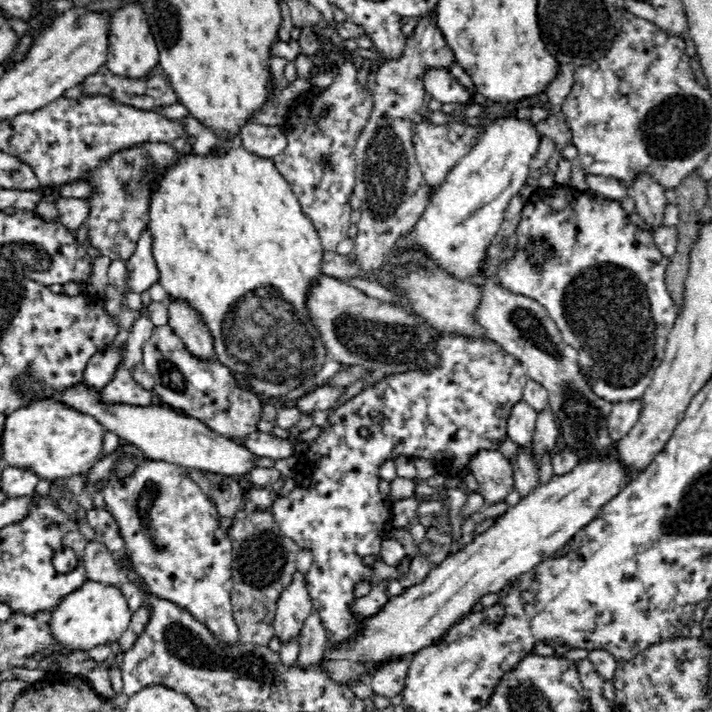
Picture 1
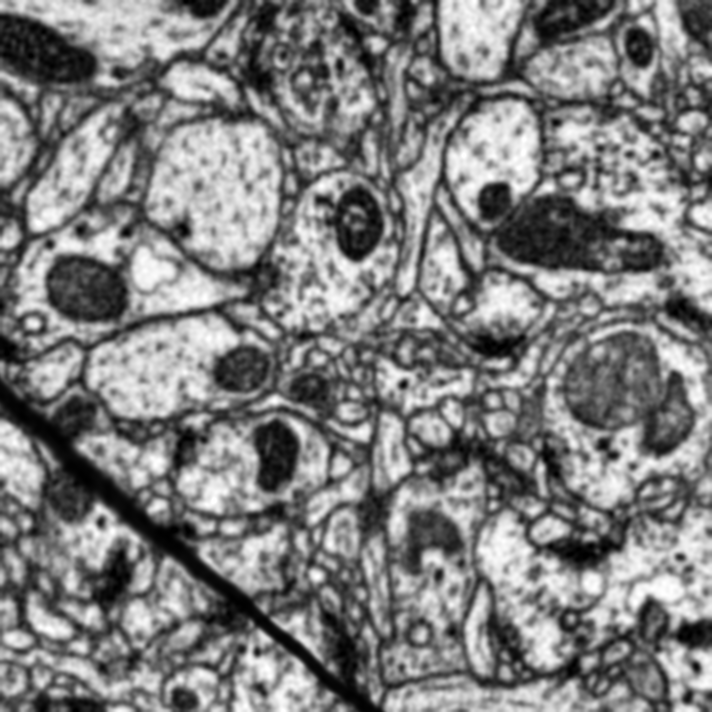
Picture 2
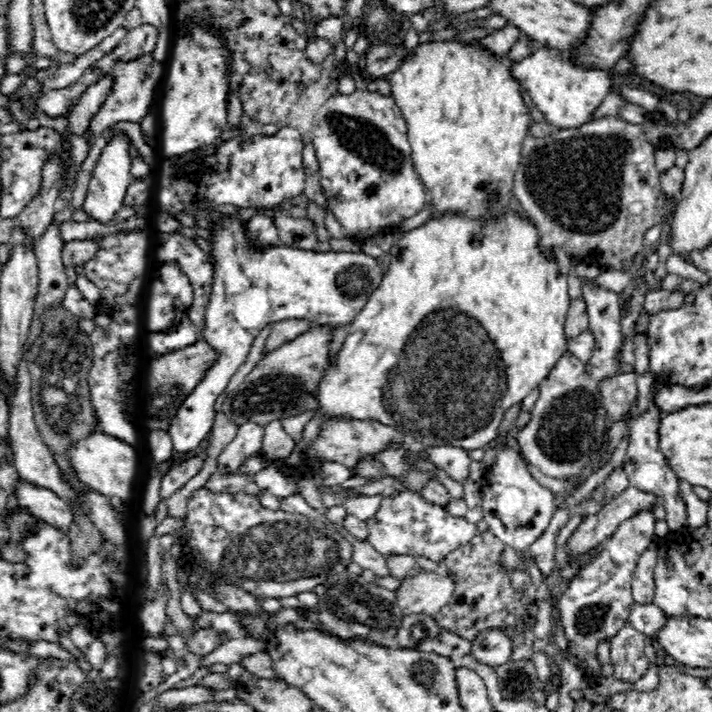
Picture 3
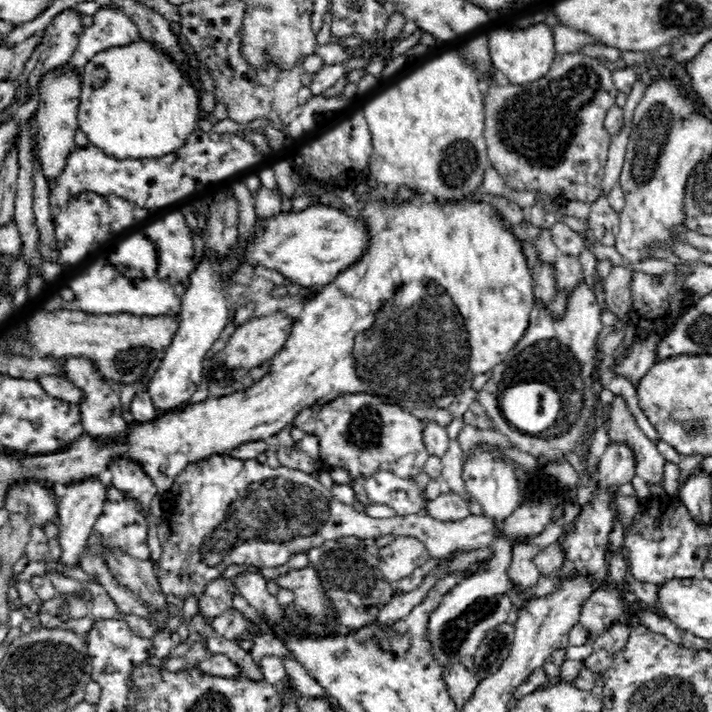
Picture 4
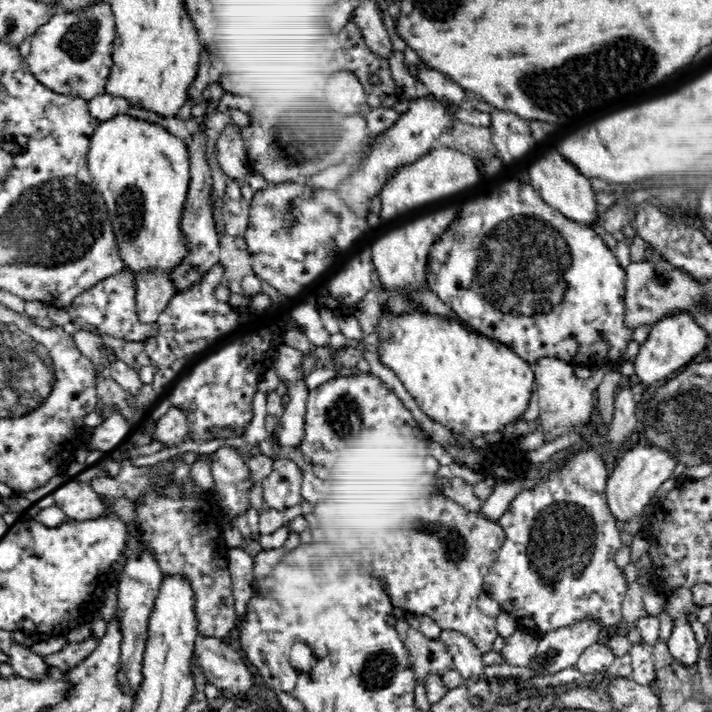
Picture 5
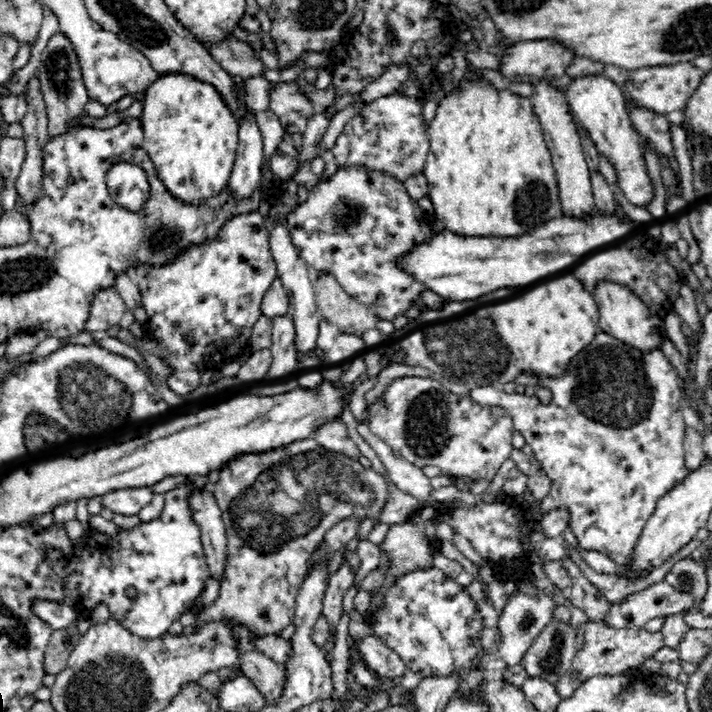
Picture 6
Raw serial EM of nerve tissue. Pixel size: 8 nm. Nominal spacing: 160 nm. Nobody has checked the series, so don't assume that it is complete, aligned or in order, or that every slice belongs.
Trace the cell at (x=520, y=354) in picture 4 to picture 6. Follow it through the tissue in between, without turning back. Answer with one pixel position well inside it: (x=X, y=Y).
(x=611, y=456)

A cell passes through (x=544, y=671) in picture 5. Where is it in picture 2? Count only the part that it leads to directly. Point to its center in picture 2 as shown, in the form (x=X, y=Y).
(x=36, y=613)

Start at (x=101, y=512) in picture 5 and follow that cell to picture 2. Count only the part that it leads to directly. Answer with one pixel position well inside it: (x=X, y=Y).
(x=548, y=529)

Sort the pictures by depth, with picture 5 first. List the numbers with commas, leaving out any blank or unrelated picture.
5, 2, 6, 4, 3, 1

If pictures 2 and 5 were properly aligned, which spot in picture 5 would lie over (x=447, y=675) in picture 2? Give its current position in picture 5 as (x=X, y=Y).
(x=155, y=632)

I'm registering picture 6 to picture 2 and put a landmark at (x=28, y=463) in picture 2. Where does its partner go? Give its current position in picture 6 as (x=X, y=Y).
(x=693, y=483)

